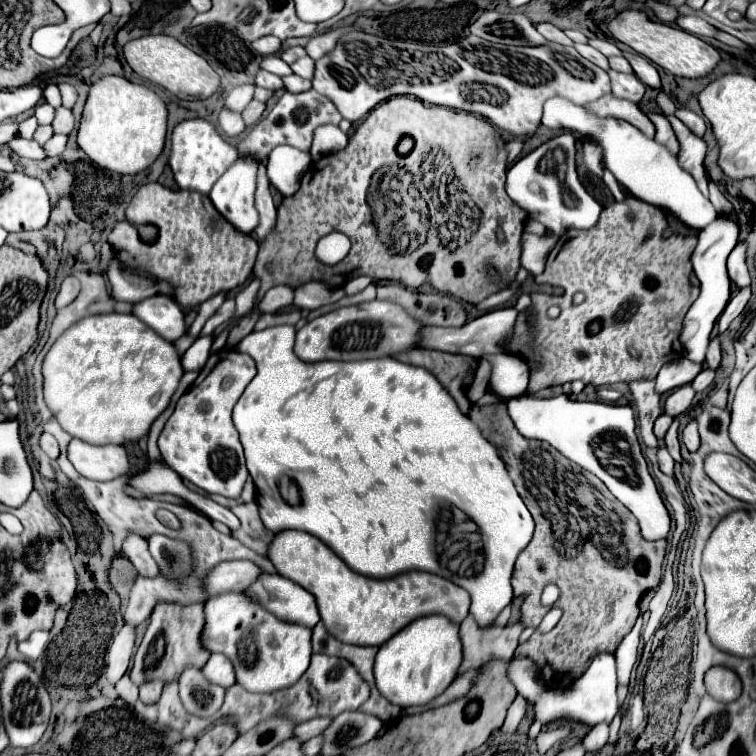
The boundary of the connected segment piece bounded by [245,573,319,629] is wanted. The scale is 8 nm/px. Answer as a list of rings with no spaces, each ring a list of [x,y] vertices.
[[[261,573],[259,579],[245,589],[245,593],[253,603],[277,615],[281,621],[299,623],[311,629],[319,621],[315,597],[281,575]]]

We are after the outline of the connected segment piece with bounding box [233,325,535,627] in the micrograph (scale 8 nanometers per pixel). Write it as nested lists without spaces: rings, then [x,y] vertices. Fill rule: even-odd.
[[[279,325],[253,331],[237,345],[237,351],[251,355],[257,363],[257,375],[233,409],[233,423],[245,449],[247,469],[257,485],[263,525],[273,533],[285,529],[307,531],[331,547],[353,571],[367,577],[383,579],[417,569],[441,575],[467,589],[471,595],[471,615],[481,627],[491,625],[513,599],[513,565],[517,555],[529,545],[535,529],[529,509],[497,459],[497,449],[459,411],[455,399],[431,371],[393,357],[309,365],[293,353],[293,343],[295,327]],[[259,475],[267,485],[259,485]],[[283,475],[293,475],[295,485],[299,485],[297,505],[289,505],[281,497],[279,481]],[[431,511],[437,513],[437,547]],[[457,575],[475,577],[463,579]]]

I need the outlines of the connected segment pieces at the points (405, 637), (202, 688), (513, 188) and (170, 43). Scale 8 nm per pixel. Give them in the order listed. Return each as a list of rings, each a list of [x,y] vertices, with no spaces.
[[[427,615],[409,623],[403,631],[383,643],[375,657],[375,683],[381,695],[399,705],[423,705],[441,695],[457,675],[461,663],[459,627],[445,615]]]
[[[189,667],[183,671],[179,679],[179,695],[185,705],[185,709],[201,719],[213,717],[225,699],[225,689],[219,685],[209,683],[203,675],[201,669]]]
[[[563,133],[549,139],[507,171],[507,195],[527,215],[543,223],[551,233],[563,235],[569,229],[591,229],[601,213],[601,205],[585,191],[575,171],[575,137]]]
[[[147,35],[133,39],[123,49],[129,67],[143,79],[157,83],[177,95],[179,99],[207,99],[219,87],[219,75],[213,67],[197,53],[187,49],[183,43],[169,35]]]

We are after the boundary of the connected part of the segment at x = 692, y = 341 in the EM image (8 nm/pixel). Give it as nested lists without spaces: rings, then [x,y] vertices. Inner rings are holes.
[[[719,215],[713,223],[709,223],[705,229],[699,231],[699,243],[691,255],[691,263],[695,269],[695,275],[701,283],[701,293],[697,297],[697,301],[691,305],[689,313],[685,315],[683,321],[683,331],[681,331],[681,343],[687,351],[687,357],[695,363],[703,363],[705,361],[705,351],[709,347],[711,341],[711,331],[719,319],[719,315],[725,311],[727,301],[729,301],[729,275],[727,275],[727,257],[731,253],[731,249],[737,245],[737,237],[739,237],[739,227],[735,221],[731,221],[725,215]]]

